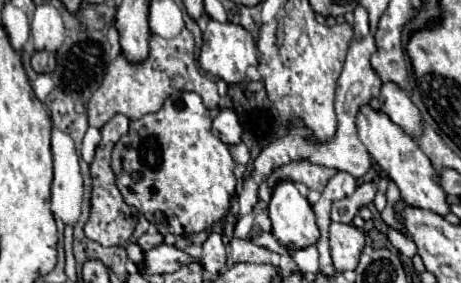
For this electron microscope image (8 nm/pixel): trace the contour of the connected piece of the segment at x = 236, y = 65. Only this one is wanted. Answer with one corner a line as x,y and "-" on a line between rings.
209,20
207,28
203,32
203,46
201,46
201,54
199,54
199,64
205,72
209,72
217,78
223,78
227,84
237,84
243,80
245,70
251,64
257,64
255,40
249,34
249,30
245,30
239,24

